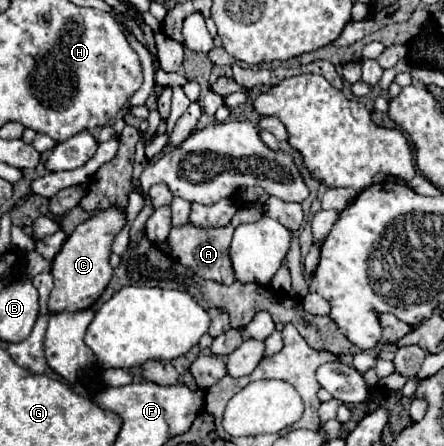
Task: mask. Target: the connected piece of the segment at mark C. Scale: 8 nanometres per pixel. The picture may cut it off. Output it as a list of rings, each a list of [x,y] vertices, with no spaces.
[[[107,208],[103,212],[97,212],[93,218],[87,222],[79,224],[73,234],[65,240],[61,252],[53,258],[51,272],[55,278],[55,288],[51,290],[47,308],[49,314],[59,314],[59,312],[79,312],[85,308],[91,308],[97,298],[103,294],[107,288],[113,268],[109,266],[109,254],[111,254],[111,242],[117,232],[125,226],[125,214],[119,212],[117,208]]]

